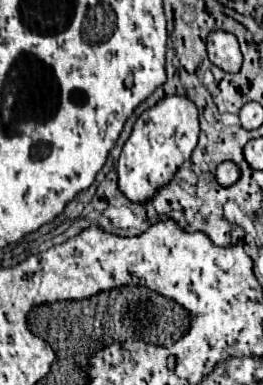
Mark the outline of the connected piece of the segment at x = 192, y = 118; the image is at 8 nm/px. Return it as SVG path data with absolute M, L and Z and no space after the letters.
M171 95L161 99L153 109L145 111L131 137L125 141L121 157L117 161L119 191L133 203L145 203L155 197L155 193L167 185L177 169L191 157L199 137L199 113L191 99Z

